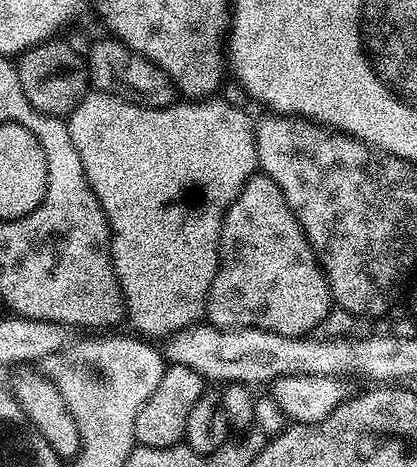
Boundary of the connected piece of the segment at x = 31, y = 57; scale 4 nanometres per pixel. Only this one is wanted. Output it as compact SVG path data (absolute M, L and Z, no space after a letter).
M63 37L47 39L27 48L18 56L17 66L21 77L21 89L29 97L29 105L43 115L70 116L71 111L83 100L89 90L87 61L78 55Z

